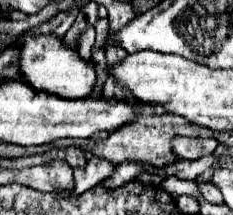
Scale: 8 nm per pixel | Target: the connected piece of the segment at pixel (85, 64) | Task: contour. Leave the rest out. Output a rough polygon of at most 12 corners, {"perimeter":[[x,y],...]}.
{"perimeter":[[18,35],[22,81],[80,99],[96,87],[90,61],[56,35]]}

